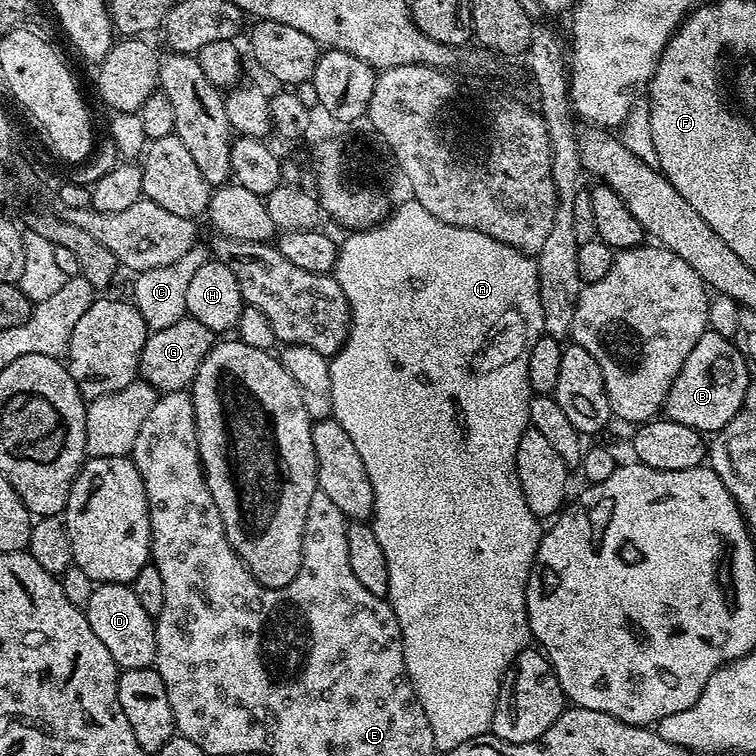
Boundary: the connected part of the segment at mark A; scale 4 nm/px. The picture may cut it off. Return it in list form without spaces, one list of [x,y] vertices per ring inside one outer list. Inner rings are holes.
[[[405,199],[405,204],[400,204],[389,211],[388,216],[381,224],[375,224],[372,228],[362,228],[353,231],[339,245],[340,253],[336,259],[335,277],[338,286],[342,286],[342,294],[346,294],[346,302],[352,311],[352,328],[348,332],[346,342],[340,347],[339,352],[330,360],[330,394],[332,395],[332,416],[350,434],[350,439],[354,441],[354,447],[358,450],[358,455],[362,457],[362,466],[366,466],[366,474],[370,478],[370,486],[374,486],[374,510],[370,523],[374,534],[378,534],[378,543],[382,545],[382,554],[386,554],[386,566],[390,570],[390,586],[388,587],[387,601],[391,604],[394,614],[398,618],[398,626],[402,634],[404,643],[404,661],[408,671],[408,681],[412,683],[414,694],[426,714],[426,722],[430,722],[430,730],[434,734],[434,742],[438,745],[441,753],[447,754],[454,746],[462,742],[470,742],[470,738],[489,735],[492,719],[494,718],[494,706],[500,693],[500,684],[504,680],[506,670],[518,658],[518,654],[523,648],[529,647],[533,643],[530,622],[528,621],[528,611],[526,610],[526,586],[530,578],[530,570],[534,558],[538,554],[538,546],[542,535],[542,520],[536,516],[526,502],[526,494],[520,485],[520,479],[516,473],[516,455],[520,439],[525,432],[529,431],[530,425],[530,402],[534,395],[530,382],[528,381],[528,363],[530,362],[530,350],[538,337],[545,335],[542,299],[539,298],[539,274],[535,259],[527,252],[514,250],[514,246],[506,246],[506,242],[498,242],[490,238],[490,234],[482,234],[478,230],[470,230],[462,226],[450,226],[450,222],[442,222],[442,218],[433,220],[432,215],[414,199]]]

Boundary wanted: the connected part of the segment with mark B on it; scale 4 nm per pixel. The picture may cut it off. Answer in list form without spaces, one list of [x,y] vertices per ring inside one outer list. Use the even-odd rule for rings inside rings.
[[[705,330],[702,338],[694,342],[694,350],[690,350],[686,362],[682,362],[682,370],[678,370],[678,378],[674,378],[666,394],[663,415],[702,434],[721,432],[726,422],[730,422],[730,418],[738,414],[746,398],[750,383],[748,371],[748,361],[729,337]]]

